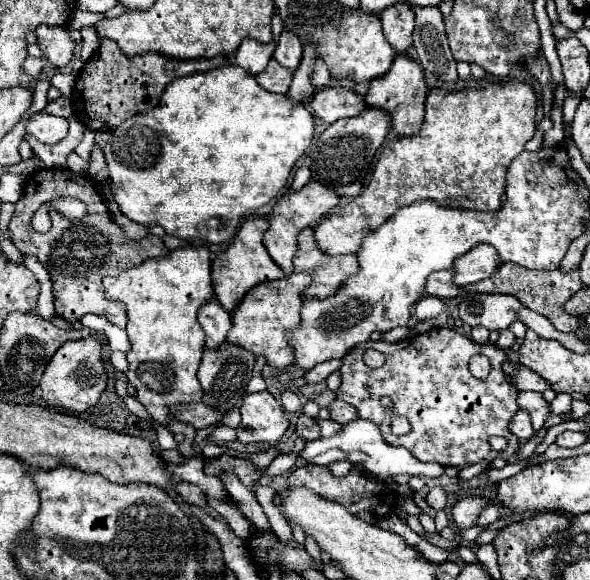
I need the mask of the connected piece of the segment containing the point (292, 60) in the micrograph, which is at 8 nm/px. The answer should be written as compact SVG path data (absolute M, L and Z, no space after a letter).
M283 30L273 56L281 66L287 66L287 68L295 70L301 62L301 56L303 56L303 44L293 32Z

